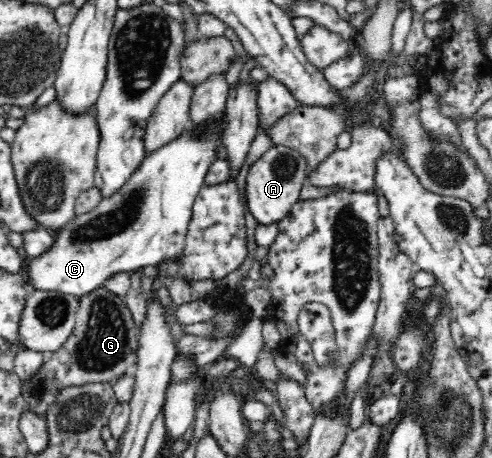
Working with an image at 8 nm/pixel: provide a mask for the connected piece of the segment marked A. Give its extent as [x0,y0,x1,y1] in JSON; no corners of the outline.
[244,145,309,224]

